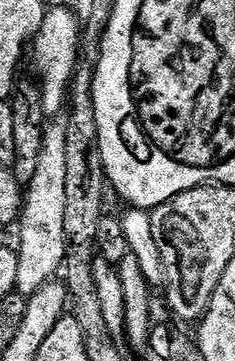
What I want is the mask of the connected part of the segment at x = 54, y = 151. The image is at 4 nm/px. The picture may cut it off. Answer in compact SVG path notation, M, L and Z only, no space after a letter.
M63 120L51 122L45 131L44 147L41 148L40 164L36 175L26 186L22 214L19 217L20 237L16 242L19 274L16 275L16 291L19 296L29 297L49 282L65 262L64 218L66 206L66 127Z

